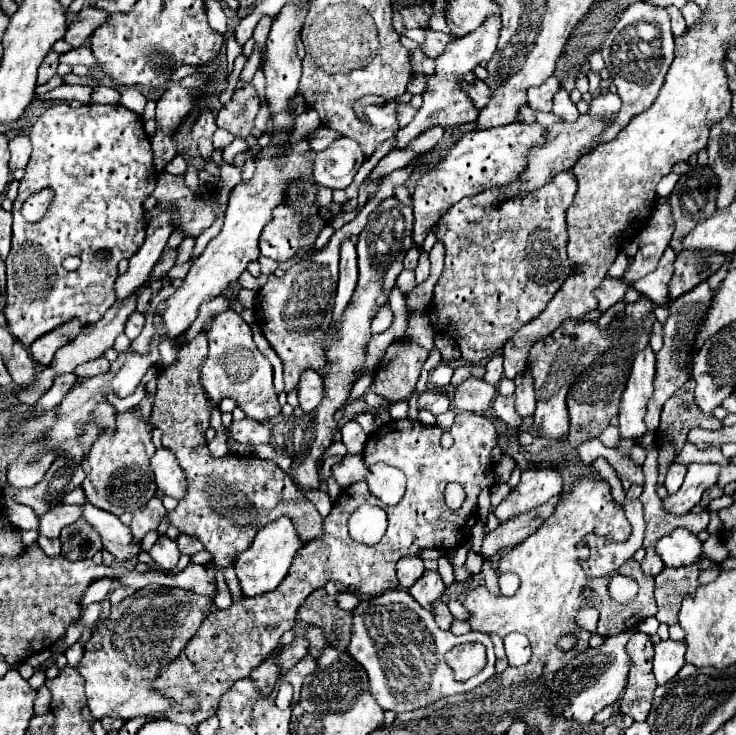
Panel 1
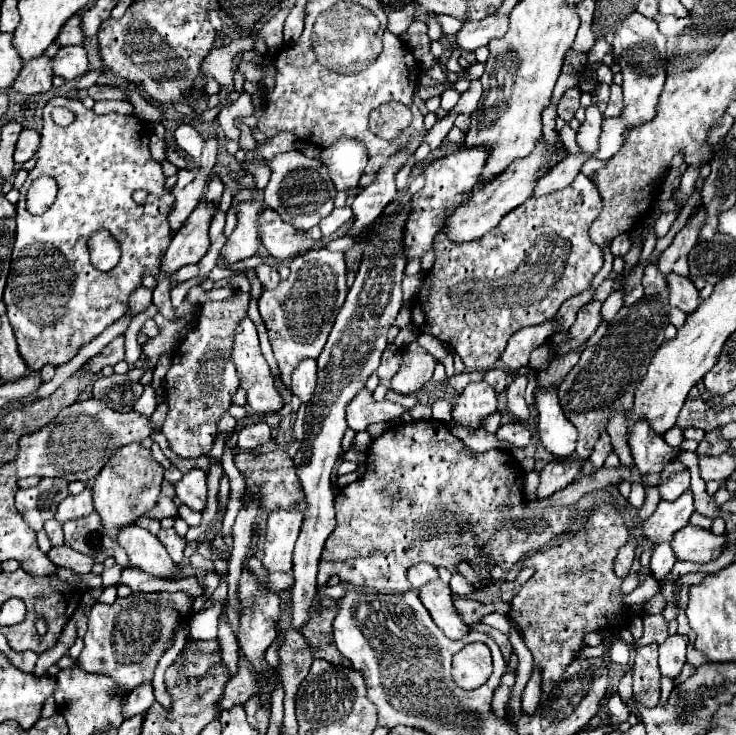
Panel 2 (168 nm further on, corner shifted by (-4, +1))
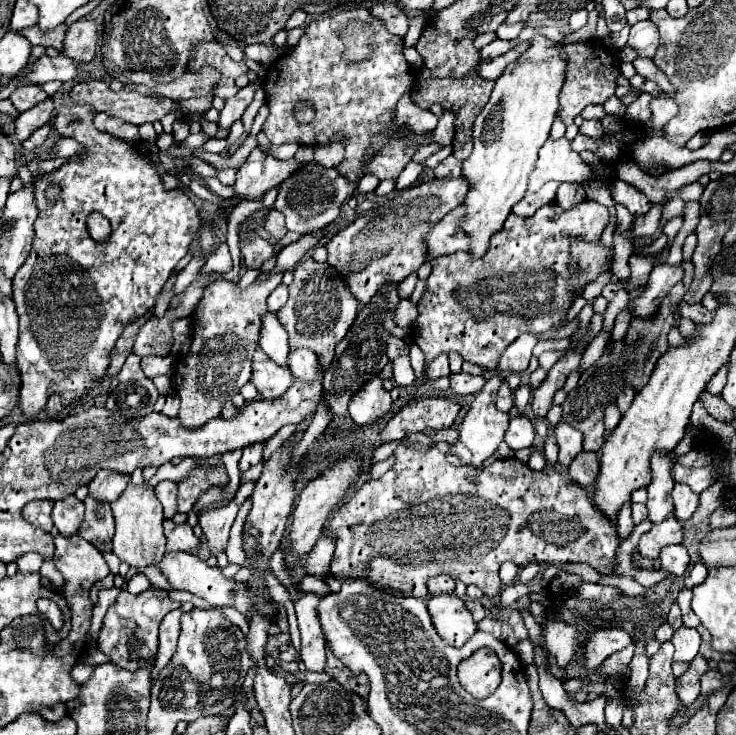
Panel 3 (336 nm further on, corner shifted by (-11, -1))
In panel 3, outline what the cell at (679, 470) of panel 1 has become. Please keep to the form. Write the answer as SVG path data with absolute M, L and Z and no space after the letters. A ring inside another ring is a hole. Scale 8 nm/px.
M674 485L672 499L676 505L676 517L680 521L688 521L698 507L698 495L692 493L692 489L688 489L688 485Z

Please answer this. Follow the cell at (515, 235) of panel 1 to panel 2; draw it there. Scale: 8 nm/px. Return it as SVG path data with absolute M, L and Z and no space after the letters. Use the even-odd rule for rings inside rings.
M579 173L575 181L549 195L529 199L521 207L509 211L495 229L485 233L481 239L469 243L453 243L445 231L439 231L433 239L433 249L437 253L433 269L425 275L419 301L423 309L423 323L419 329L431 333L443 343L461 341L461 359L467 369L487 371L497 363L509 337L521 327L539 325L553 319L563 301L585 291L591 279L603 267L603 251L589 239L587 229L601 211L601 197L597 187Z

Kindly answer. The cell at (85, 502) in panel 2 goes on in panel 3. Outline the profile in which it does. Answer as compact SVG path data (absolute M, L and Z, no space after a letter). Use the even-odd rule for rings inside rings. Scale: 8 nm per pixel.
M100 471L90 483L90 495L94 495L98 501L116 501L120 493L126 489L130 483L130 475L124 473L112 473L112 471Z

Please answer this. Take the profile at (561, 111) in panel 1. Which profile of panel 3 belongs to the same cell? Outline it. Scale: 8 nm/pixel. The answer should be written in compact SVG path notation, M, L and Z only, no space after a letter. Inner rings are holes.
M584 120L579 127L579 132L595 139L601 138L604 135L603 127L598 120Z

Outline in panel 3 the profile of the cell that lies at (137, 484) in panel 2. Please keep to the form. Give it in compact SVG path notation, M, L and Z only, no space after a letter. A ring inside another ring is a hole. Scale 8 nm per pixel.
M138 485L132 489L126 489L118 501L112 503L116 533L112 539L112 553L120 559L120 563L128 563L130 567L148 567L156 565L160 557L164 557L164 545L166 537L162 533L162 505L154 495L154 489L148 489L146 485Z

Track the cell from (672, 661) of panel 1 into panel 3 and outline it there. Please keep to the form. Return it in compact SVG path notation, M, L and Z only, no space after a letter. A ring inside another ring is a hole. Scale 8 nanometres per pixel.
M680 627L674 631L672 643L676 647L674 651L674 661L692 661L698 655L700 647L700 635L696 629L690 627Z

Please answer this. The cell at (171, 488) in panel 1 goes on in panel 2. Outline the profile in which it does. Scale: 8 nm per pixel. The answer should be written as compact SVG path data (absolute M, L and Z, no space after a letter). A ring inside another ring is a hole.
M191 469L181 477L181 481L175 483L175 493L187 507L195 511L203 511L205 499L207 499L207 483L203 469Z

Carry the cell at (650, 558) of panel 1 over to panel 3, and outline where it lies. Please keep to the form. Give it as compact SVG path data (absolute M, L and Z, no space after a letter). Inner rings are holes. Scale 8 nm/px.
M682 543L668 545L660 553L660 565L670 575L682 577L686 573L686 569L688 569L688 563L690 563L690 555L688 555L688 551L686 551L686 547Z

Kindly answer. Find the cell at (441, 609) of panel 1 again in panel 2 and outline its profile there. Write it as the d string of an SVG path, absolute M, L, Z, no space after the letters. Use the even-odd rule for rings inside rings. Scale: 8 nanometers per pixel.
M457 597L453 601L457 613L461 615L461 621L465 621L467 625L473 625L477 621L481 621L483 615L487 613L493 613L493 611L499 611L499 613L507 613L507 605L503 601L495 601L495 603L479 603L479 601L473 601L473 599L463 599L463 597Z

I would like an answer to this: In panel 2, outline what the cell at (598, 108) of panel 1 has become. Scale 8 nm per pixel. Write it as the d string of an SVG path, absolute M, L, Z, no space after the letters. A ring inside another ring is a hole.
M597 105L587 107L587 119L577 131L577 145L583 151L593 153L597 149L597 141L599 141L599 133L601 133L601 121L603 121L603 113L599 111L599 107Z

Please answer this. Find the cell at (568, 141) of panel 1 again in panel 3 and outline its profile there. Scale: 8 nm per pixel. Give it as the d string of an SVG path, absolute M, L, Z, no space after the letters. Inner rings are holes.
M464 205L452 209L440 223L436 223L424 237L428 247L428 259L436 259L440 255L452 255L456 251L468 251L470 239L458 229L458 221L464 215Z

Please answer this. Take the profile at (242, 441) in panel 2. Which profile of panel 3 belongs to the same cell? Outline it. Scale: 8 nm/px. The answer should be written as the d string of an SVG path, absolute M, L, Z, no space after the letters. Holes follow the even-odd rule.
M256 443L256 445L248 445L248 447L244 447L244 455L242 455L240 463L238 463L238 467L240 467L240 475L246 473L252 465L256 465L256 463L262 461L262 451L264 451L264 443Z

